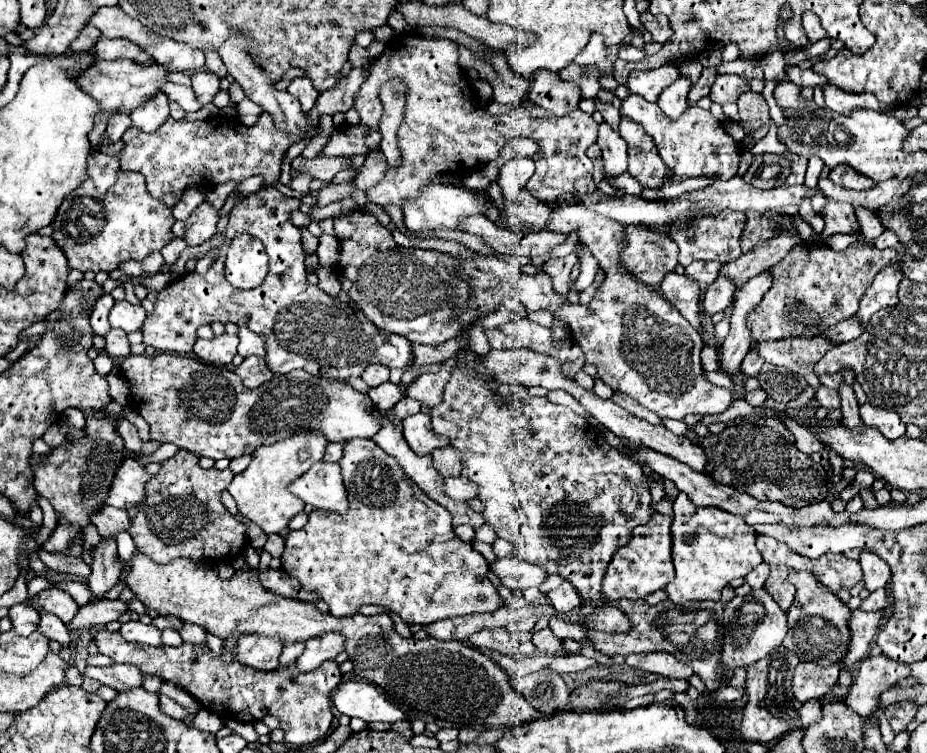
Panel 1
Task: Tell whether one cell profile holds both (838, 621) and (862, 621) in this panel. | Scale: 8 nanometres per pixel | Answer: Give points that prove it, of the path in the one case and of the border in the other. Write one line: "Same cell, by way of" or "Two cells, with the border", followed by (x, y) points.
Two cells, with the border (838, 665), (844, 659), (846, 659), (847, 652), (850, 651), (850, 643), (852, 638), (850, 617), (852, 616), (853, 610)

